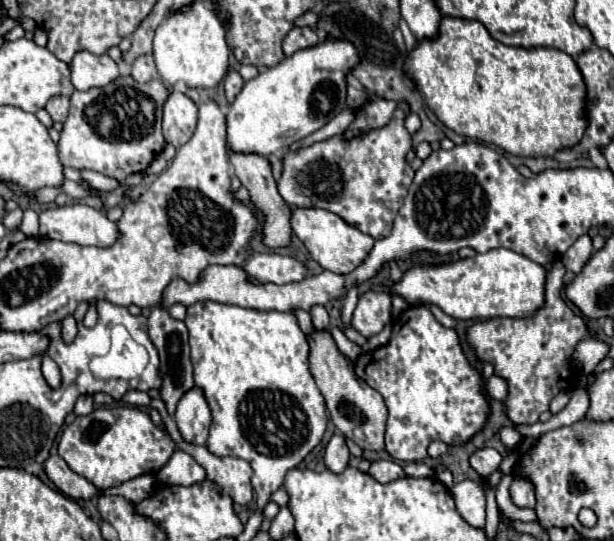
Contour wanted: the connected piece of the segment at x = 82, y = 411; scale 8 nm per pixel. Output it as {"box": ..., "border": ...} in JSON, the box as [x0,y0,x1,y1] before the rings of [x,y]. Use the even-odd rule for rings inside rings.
{"box":[74,395,94,415],"border":[[[83,395],[78,398],[74,406],[74,413],[79,415],[87,415],[94,409],[94,401],[91,395]]]}

